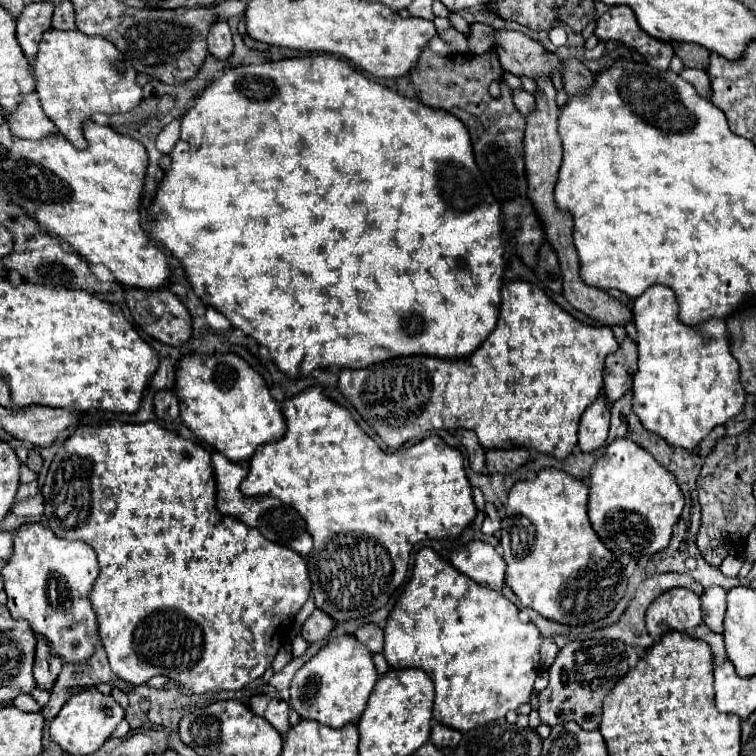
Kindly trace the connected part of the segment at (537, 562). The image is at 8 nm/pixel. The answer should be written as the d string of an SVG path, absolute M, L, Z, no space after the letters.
M542 468L534 480L518 480L508 492L504 508L500 544L506 560L506 584L528 608L534 608L548 620L562 624L588 624L604 618L626 592L626 580L622 576L620 562L612 556L610 576L610 550L600 542L590 526L588 514L588 486L556 468Z

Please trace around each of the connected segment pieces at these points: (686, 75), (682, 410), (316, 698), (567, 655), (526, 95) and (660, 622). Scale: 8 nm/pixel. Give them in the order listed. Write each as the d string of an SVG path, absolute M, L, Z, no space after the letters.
M684 68L684 70L680 72L680 78L686 80L686 82L690 82L690 84L698 90L698 94L700 94L702 98L706 98L706 100L710 98L710 82L708 82L708 76L706 76L704 70Z
M650 286L634 300L632 314L638 330L638 370L632 384L632 408L646 430L658 434L670 446L694 450L714 426L726 424L744 406L746 392L738 380L738 362L730 354L726 322L722 318L708 318L696 326L684 326L678 320L676 296L666 286Z
M354 636L332 638L318 650L292 678L290 706L302 718L314 718L320 724L340 728L348 722L356 724L364 712L368 696L378 680L378 672L372 662L372 652L362 646Z
M574 640L568 642L550 666L550 682L538 694L540 722L560 726L574 720L584 730L596 730L602 716L602 700L614 684L628 672L626 644L620 640Z
M514 90L512 92L512 98L514 98L514 106L526 116L532 112L532 106L534 106L534 96L530 92L524 92L524 90Z
M674 588L660 594L650 604L650 610L646 610L646 630L654 640L670 630L690 632L698 624L702 624L700 598L686 588Z

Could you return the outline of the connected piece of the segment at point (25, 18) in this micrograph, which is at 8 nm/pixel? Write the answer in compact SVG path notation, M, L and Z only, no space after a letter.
M32 2L18 16L16 38L20 42L22 52L28 58L34 58L36 56L42 30L48 30L50 28L52 12L54 12L54 4L52 2L38 2L38 4Z

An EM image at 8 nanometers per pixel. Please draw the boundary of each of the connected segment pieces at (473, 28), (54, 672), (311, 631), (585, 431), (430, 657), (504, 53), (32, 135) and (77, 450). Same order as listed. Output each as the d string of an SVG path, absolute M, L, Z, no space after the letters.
M480 22L470 24L470 34L466 36L468 38L468 52L470 54L482 54L482 52L490 50L490 46L492 46L490 30L492 30L490 26L480 24Z
M36 638L36 660L34 660L34 678L38 688L50 690L56 676L60 674L62 660L56 654L50 654L50 646L46 646L44 638Z
M314 610L310 618L302 624L302 636L308 644L318 642L324 640L332 628L334 628L334 620L328 614L322 614L322 610Z
M600 394L582 414L578 430L578 446L582 452L592 452L600 448L608 436L610 426L610 402Z
M422 548L416 554L412 576L394 604L384 628L384 656L388 664L392 668L424 670L436 688L434 720L456 730L470 730L500 720L506 712L518 710L522 704L530 702L534 680L538 676L536 662L540 661L540 642L542 636L538 628L532 622L520 622L518 608L508 598L500 592L478 586L478 582L454 570L454 566L432 548Z
M494 30L492 48L498 50L500 66L516 76L550 76L552 70L562 68L562 60L556 54L546 56L546 48L522 32Z
M36 92L22 96L22 102L18 102L16 110L8 114L8 126L14 136L26 140L38 140L58 132L54 122L50 122L50 118L44 114Z
M120 422L98 423L98 424L80 424L72 436L68 436L64 440L64 444L60 446L60 450L56 452L52 464L50 464L50 470L48 470L48 476L46 476L46 482L42 486L42 494L44 494L44 516L48 518L48 526L50 530L58 536L58 538L64 538L64 540L82 540L86 544L90 544L98 556L98 564L100 564L100 574L96 578L96 584L90 592L90 602L94 606L94 612L96 612L96 618L98 618L98 634L102 638L102 644L106 648L106 654L108 654L108 660L110 660L110 668L118 674L118 678L122 680L128 680L130 684L144 684L148 682L152 676L156 674L164 674L166 678L170 680L176 680L180 684L180 688L192 692L192 694L206 694L206 692L216 692L216 690L241 690L248 684L252 682L254 678L260 678L266 668L272 664L278 648L282 646L282 642L288 638L288 632L290 632L290 620L296 618L298 610L304 606L304 602L308 600L310 596L310 580L308 580L308 570L306 570L306 560L300 558L300 554L276 544L276 542L270 542L266 538L262 538L262 534L254 528L248 528L244 522L240 522L238 518L230 518L230 516L224 516L216 510L216 504L214 504L214 498L216 498L216 478L214 478L214 468L212 468L212 454L202 446L198 444L196 440L184 440L180 438L176 432L170 432L162 426L158 426L156 422L144 422L144 424L120 424Z

